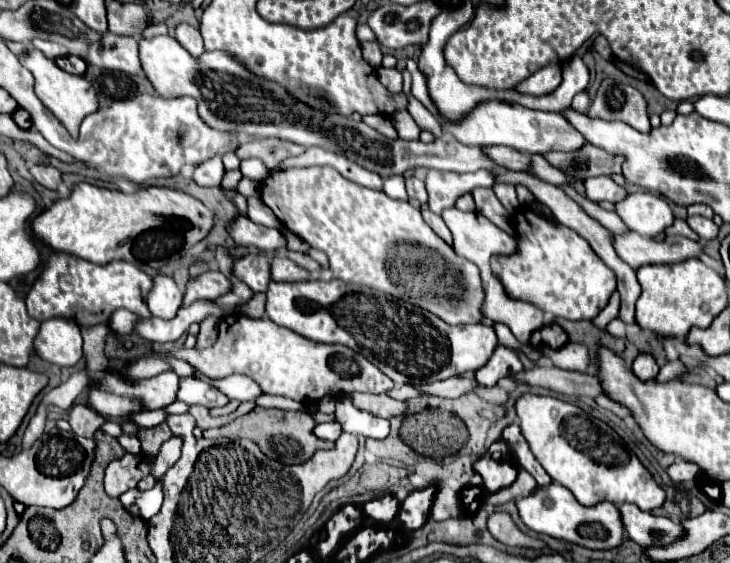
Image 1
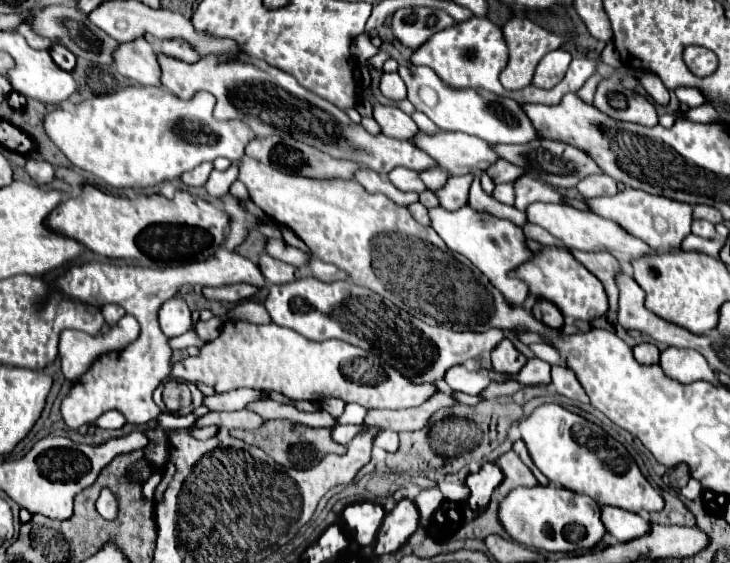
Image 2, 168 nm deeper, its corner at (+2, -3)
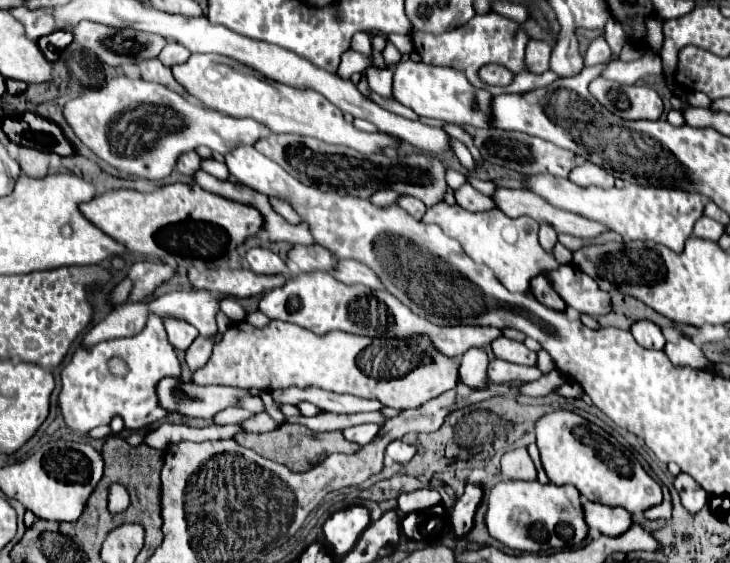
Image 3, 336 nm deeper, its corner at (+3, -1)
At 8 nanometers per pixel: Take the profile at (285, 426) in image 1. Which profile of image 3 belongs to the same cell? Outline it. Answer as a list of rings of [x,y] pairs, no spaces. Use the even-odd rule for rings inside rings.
[[[285,423],[283,427],[271,431],[271,433],[243,433],[237,435],[235,441],[239,441],[243,447],[253,449],[255,453],[259,453],[265,459],[277,461],[281,465],[287,465],[291,471],[305,471],[307,467],[317,465],[319,461],[323,461],[327,455],[331,453],[355,453],[357,449],[361,449],[361,445],[357,443],[349,443],[341,431],[333,431],[333,433],[313,433],[311,429],[307,429],[305,425],[297,425],[297,423]]]

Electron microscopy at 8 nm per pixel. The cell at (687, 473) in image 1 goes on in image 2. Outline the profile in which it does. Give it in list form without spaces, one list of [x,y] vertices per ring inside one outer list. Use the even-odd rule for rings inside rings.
[[[691,477],[687,485],[684,485],[684,487],[678,489],[678,493],[687,499],[696,499],[696,497],[702,496],[703,488],[698,480]]]

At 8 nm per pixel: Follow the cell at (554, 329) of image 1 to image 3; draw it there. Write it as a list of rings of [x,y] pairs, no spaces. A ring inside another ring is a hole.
[[[545,273],[537,275],[533,281],[531,281],[531,293],[535,295],[537,301],[541,301],[543,305],[551,307],[551,309],[557,309],[557,311],[563,311],[565,309],[565,303],[561,301],[561,297],[557,295],[557,291],[553,289],[551,281],[547,279]]]

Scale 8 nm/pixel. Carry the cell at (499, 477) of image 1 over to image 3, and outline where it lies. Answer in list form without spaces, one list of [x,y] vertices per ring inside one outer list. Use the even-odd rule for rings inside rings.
[[[467,485],[465,493],[457,499],[453,513],[451,513],[451,525],[453,525],[453,533],[455,537],[463,537],[473,529],[473,517],[477,511],[477,505],[481,503],[483,491],[479,485]]]

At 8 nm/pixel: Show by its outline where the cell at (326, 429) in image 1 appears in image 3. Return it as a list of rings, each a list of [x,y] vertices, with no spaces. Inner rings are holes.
[[[357,425],[357,427],[349,427],[343,431],[347,441],[355,441],[359,445],[367,445],[369,441],[373,441],[373,437],[377,437],[377,433],[381,431],[379,425]]]

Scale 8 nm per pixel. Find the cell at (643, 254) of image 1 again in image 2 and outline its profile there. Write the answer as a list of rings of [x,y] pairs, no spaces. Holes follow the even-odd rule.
[[[532,203],[526,209],[526,215],[528,215],[528,223],[536,223],[536,225],[544,227],[550,235],[554,235],[566,247],[572,247],[572,249],[580,249],[580,251],[606,251],[606,253],[614,255],[620,263],[630,263],[634,259],[640,259],[642,255],[656,253],[654,249],[646,247],[646,243],[642,243],[638,237],[630,235],[628,231],[622,231],[622,227],[618,227],[618,223],[614,223],[610,219],[602,219],[602,217],[590,213],[590,211],[574,209],[570,205]]]

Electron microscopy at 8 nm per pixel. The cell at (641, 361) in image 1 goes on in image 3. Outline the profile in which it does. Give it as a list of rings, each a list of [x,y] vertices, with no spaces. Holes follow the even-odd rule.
[[[635,321],[631,327],[631,333],[635,337],[635,341],[647,349],[663,349],[665,345],[665,337],[661,333],[661,327],[655,325],[653,321]]]

